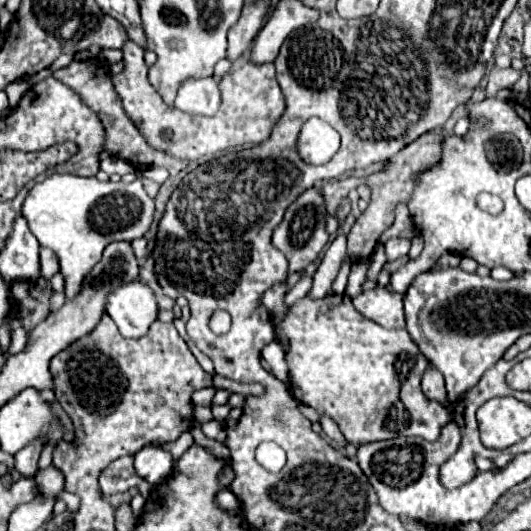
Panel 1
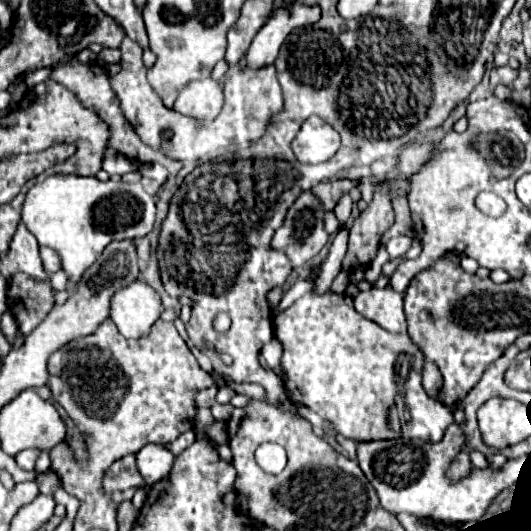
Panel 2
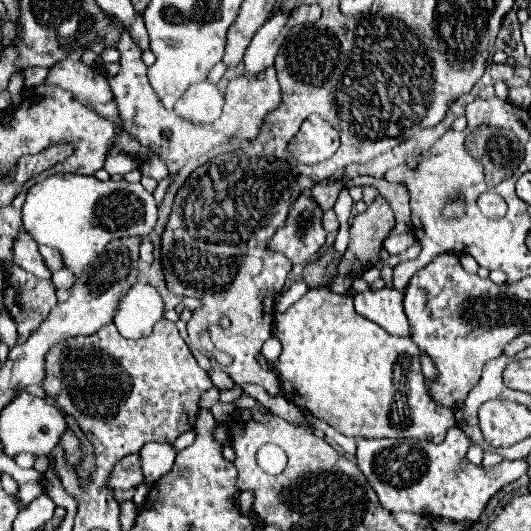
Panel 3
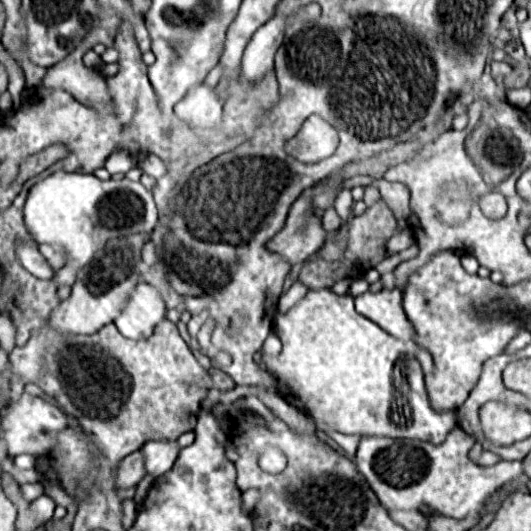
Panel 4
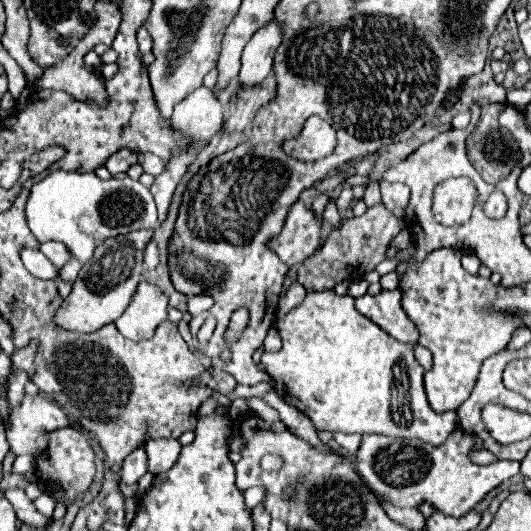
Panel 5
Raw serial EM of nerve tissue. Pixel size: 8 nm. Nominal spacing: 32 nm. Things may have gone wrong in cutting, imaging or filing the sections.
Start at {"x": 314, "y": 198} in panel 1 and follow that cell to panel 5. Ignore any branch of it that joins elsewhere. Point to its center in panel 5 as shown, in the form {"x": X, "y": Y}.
{"x": 301, "y": 236}

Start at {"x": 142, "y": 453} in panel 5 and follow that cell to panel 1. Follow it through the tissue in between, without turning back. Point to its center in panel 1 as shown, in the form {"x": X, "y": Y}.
{"x": 120, "y": 476}

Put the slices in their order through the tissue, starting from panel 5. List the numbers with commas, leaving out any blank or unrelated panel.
5, 4, 3, 2, 1

